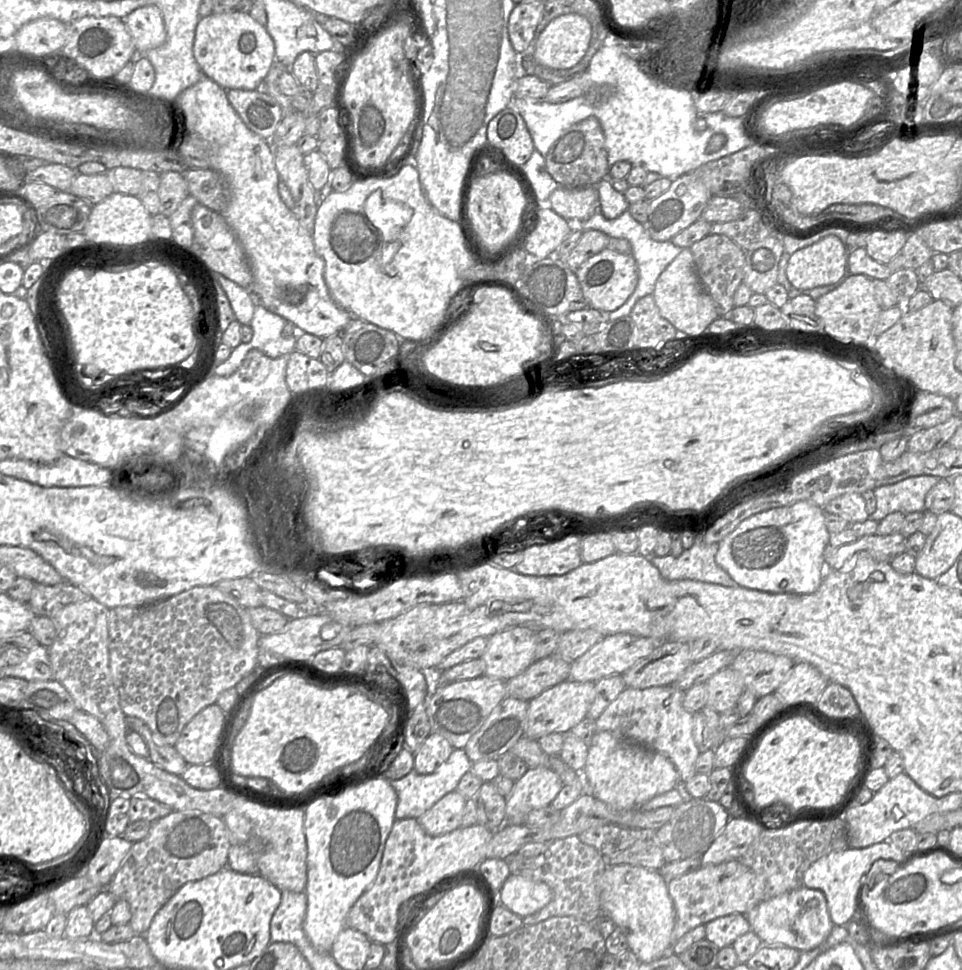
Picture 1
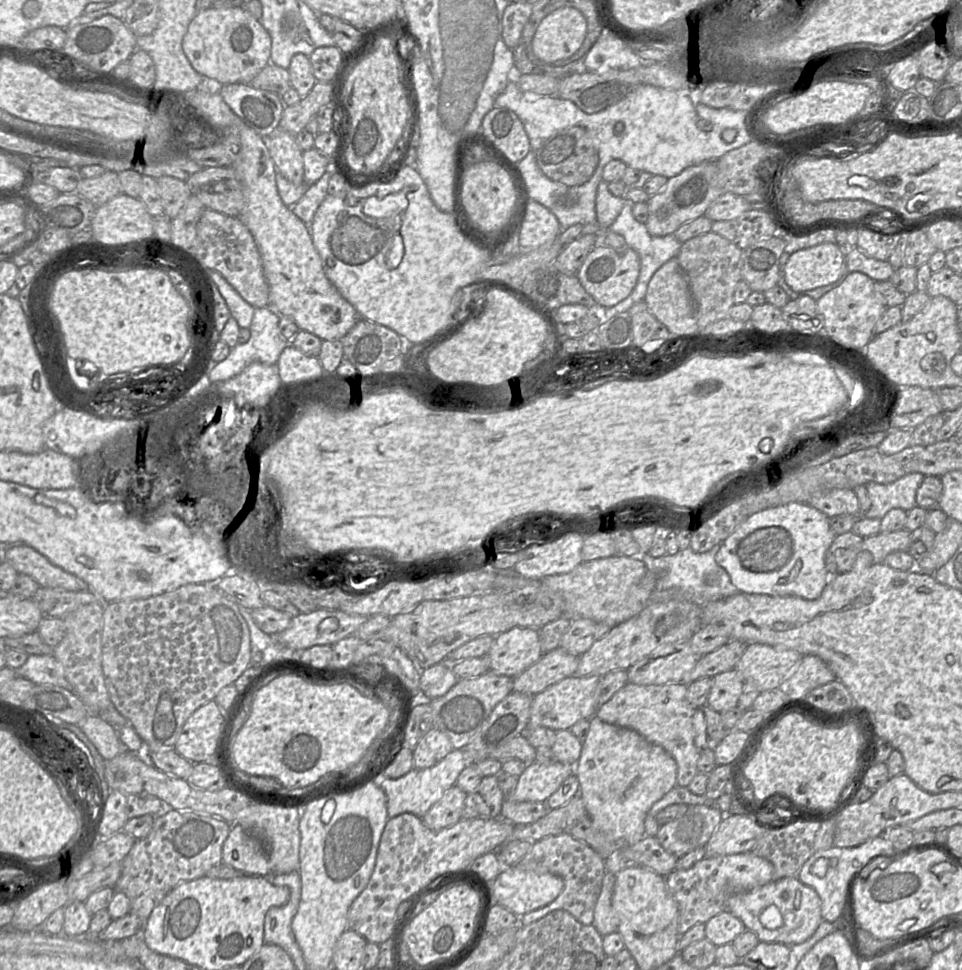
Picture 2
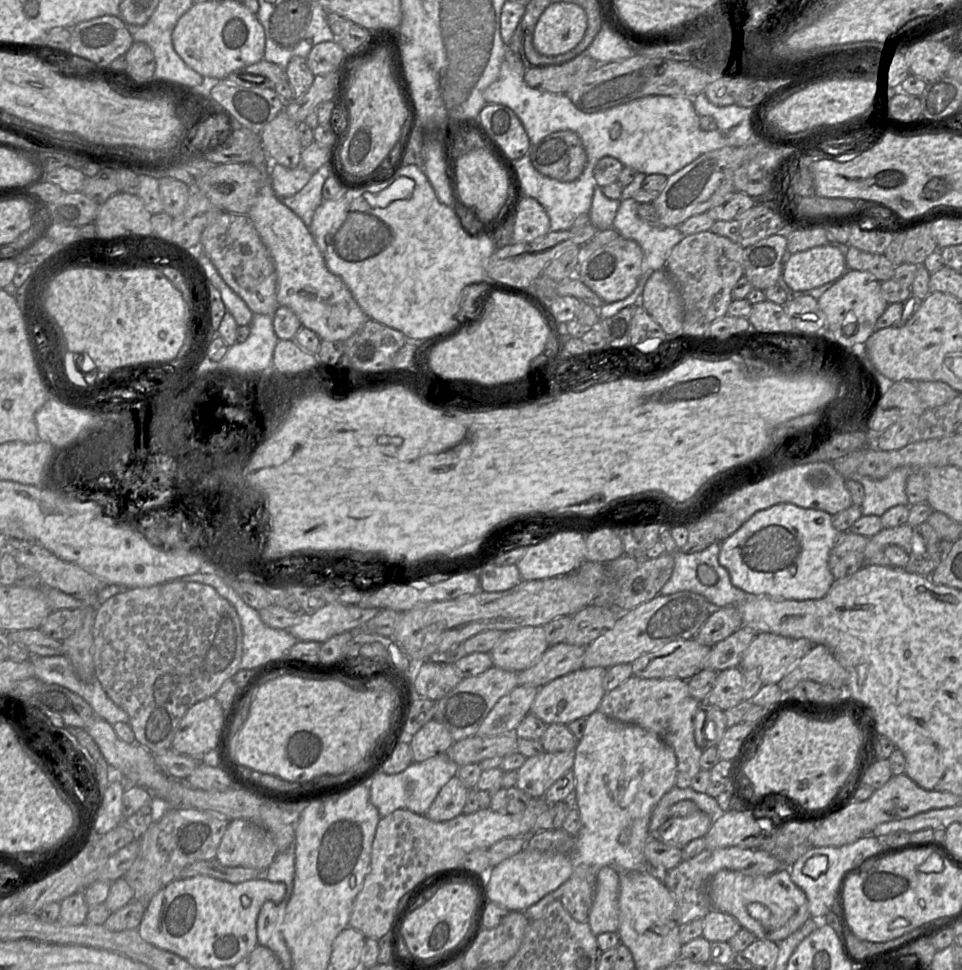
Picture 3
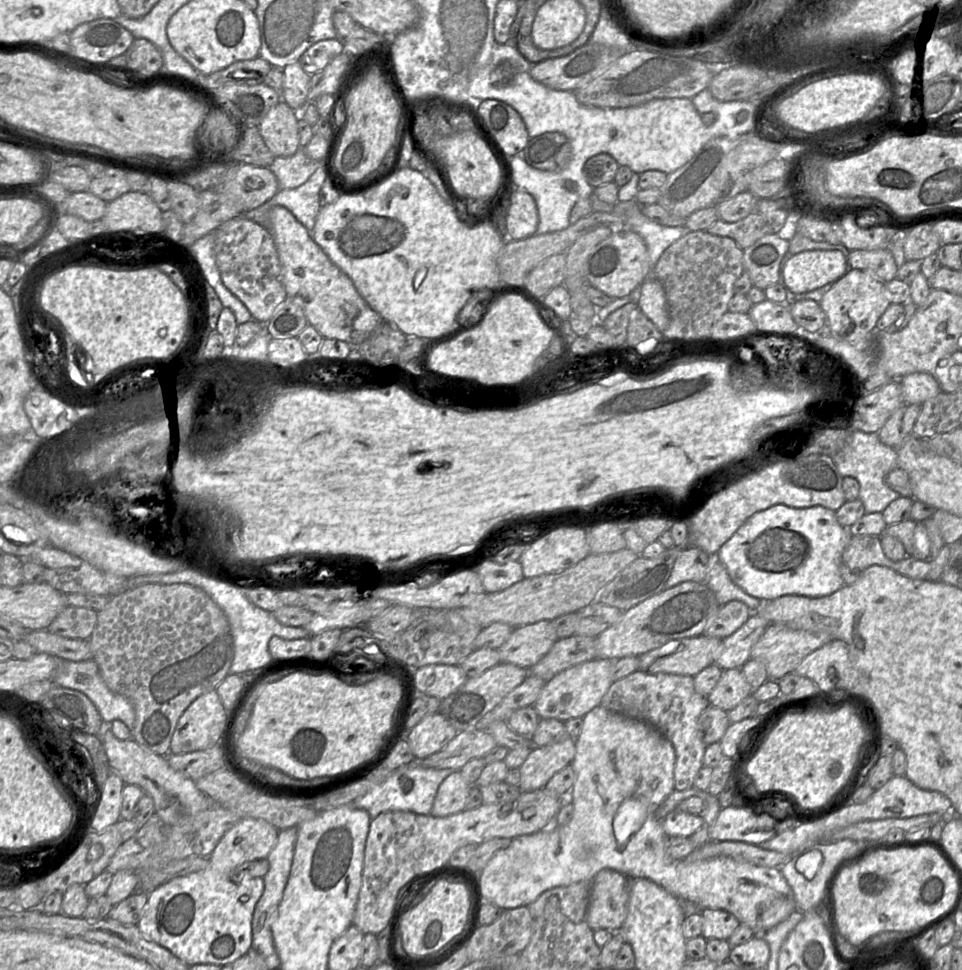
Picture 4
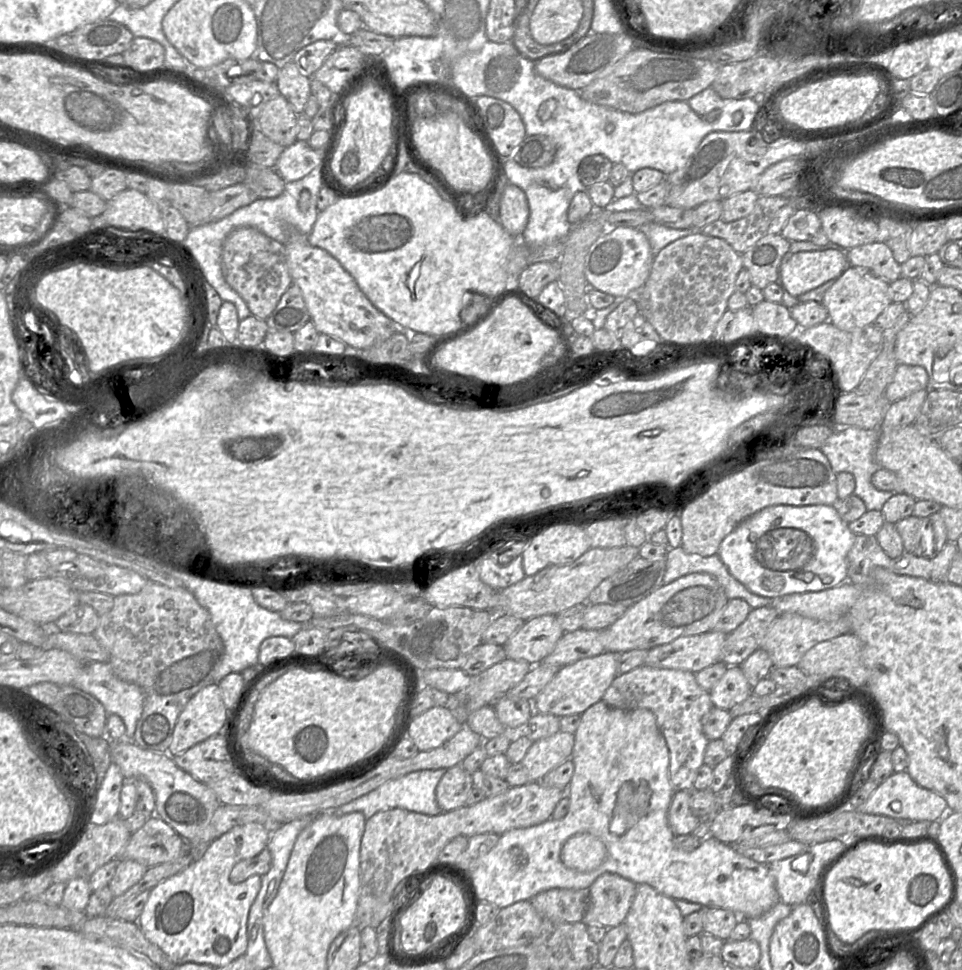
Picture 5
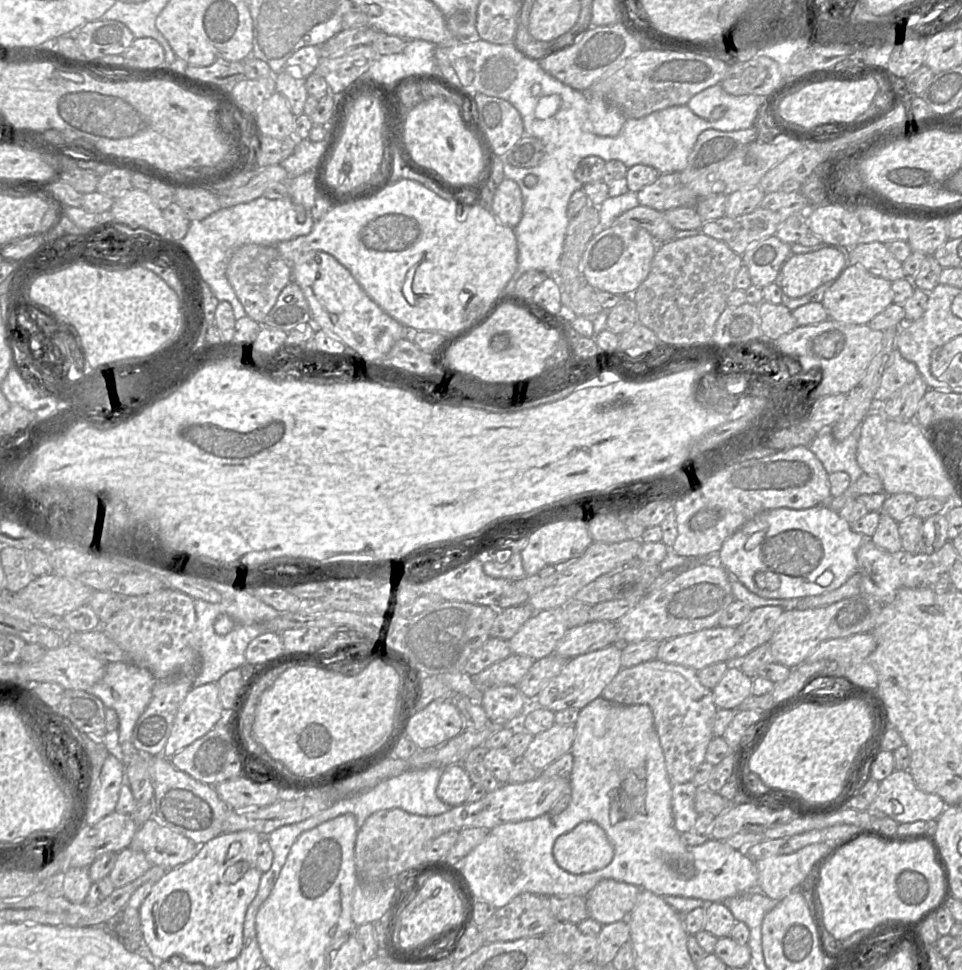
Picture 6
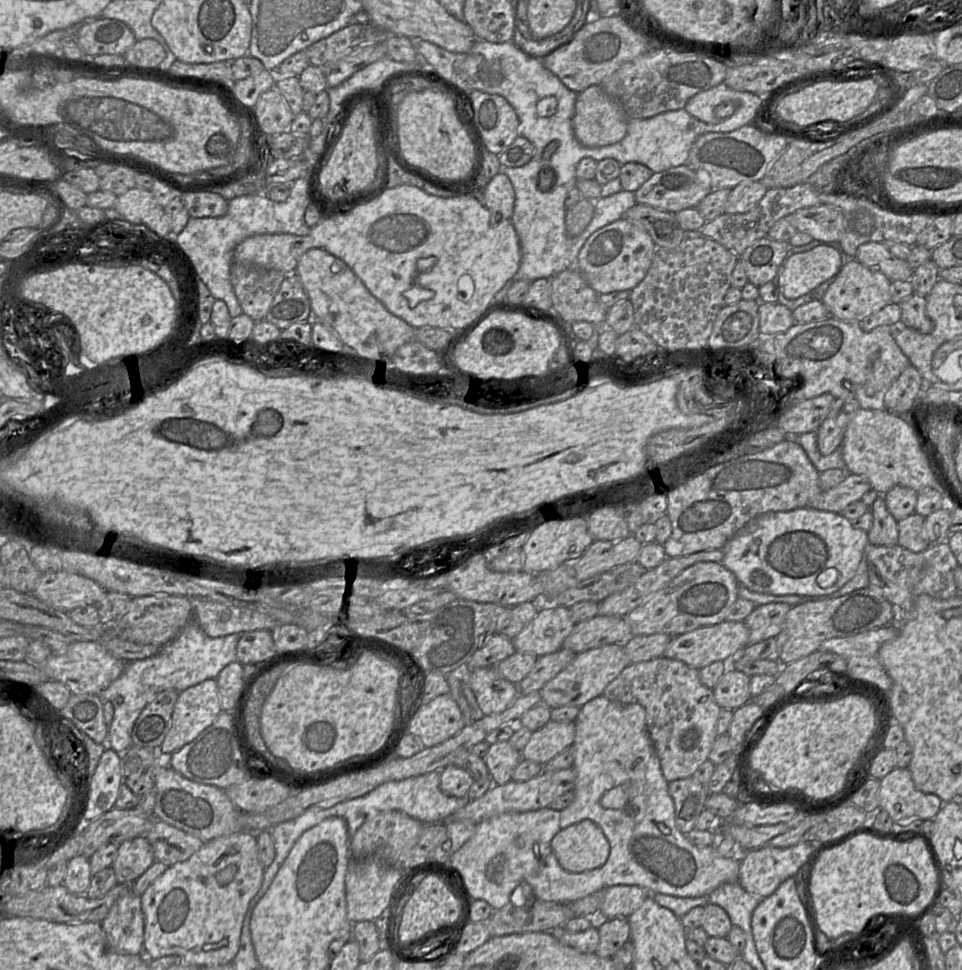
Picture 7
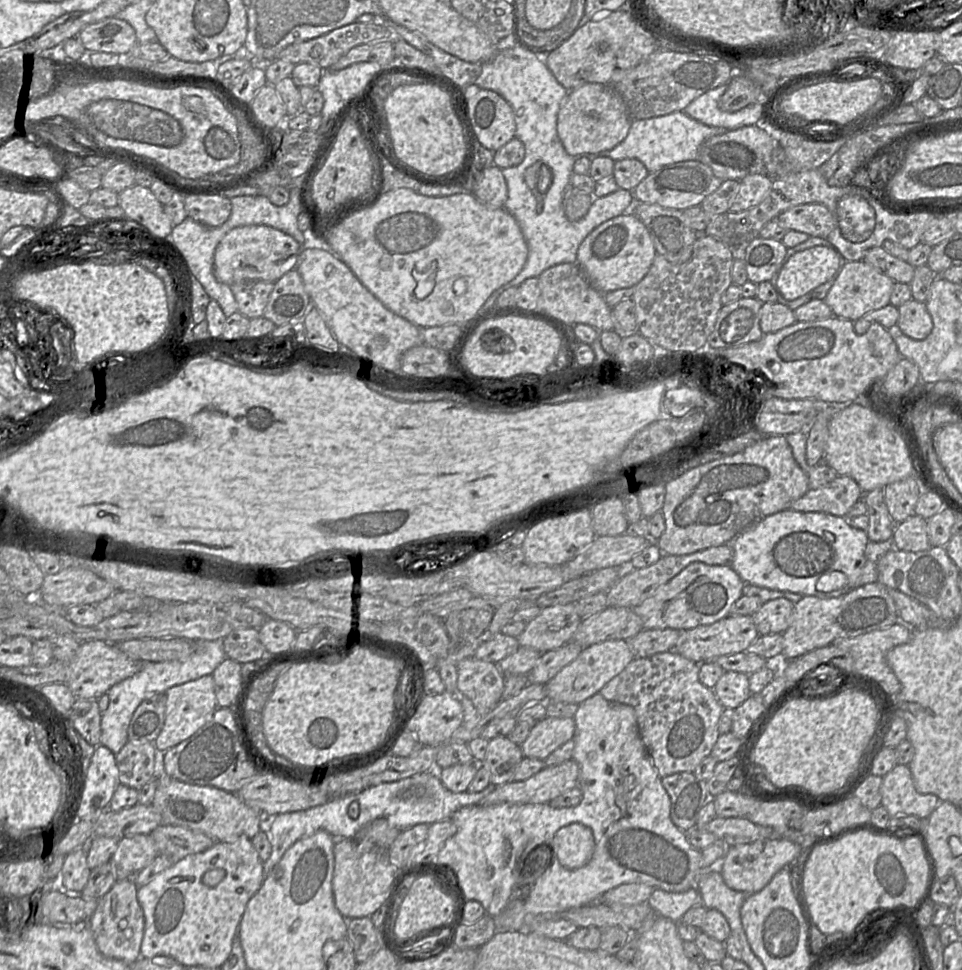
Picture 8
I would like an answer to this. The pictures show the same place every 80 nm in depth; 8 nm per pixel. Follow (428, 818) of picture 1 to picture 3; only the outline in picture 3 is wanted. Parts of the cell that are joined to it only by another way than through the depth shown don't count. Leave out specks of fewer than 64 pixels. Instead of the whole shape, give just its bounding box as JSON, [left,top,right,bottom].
[425,775,468,822]

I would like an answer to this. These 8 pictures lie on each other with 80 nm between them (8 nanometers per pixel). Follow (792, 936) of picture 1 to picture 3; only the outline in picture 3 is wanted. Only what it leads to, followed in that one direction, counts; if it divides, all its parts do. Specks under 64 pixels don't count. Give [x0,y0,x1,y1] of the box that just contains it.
[709,868,810,942]

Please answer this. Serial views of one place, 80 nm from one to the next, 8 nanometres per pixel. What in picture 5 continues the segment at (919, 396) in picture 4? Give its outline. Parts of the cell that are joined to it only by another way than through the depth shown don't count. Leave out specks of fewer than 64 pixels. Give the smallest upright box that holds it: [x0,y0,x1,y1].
[885,364,929,403]

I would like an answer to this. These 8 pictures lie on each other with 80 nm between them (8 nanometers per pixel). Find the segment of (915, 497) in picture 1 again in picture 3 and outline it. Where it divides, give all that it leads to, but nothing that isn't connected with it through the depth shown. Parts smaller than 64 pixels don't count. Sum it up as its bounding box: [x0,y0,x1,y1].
[849,467,918,517]

